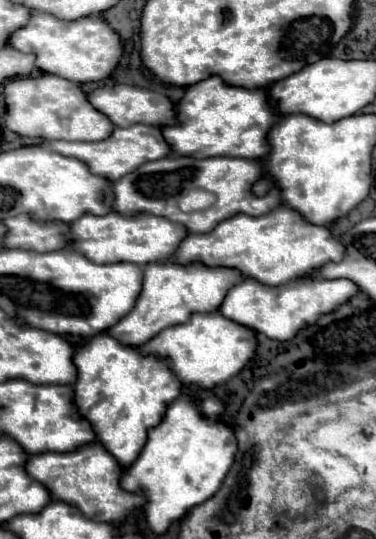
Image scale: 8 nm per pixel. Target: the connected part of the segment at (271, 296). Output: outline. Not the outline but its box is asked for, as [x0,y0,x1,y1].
[219,278,359,340]

